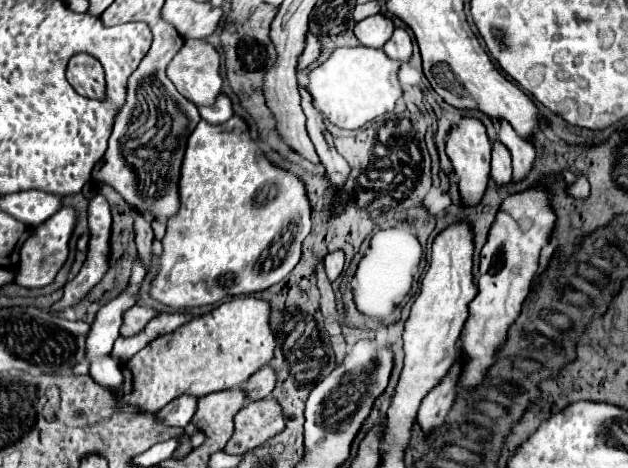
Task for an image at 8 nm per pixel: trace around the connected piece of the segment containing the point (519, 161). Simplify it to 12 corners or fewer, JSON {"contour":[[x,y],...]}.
{"contour":[[500,121],[500,141],[512,153],[514,181],[522,181],[536,159],[532,143]]}

